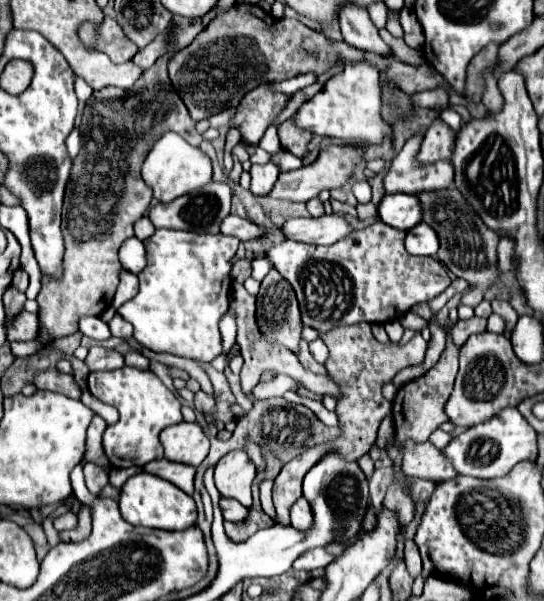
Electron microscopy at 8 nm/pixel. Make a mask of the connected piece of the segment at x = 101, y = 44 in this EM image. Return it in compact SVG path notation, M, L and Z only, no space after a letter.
M105 16L101 24L83 22L79 28L79 40L91 50L107 54L115 64L129 62L137 52L137 46L123 34L121 26L109 16Z

